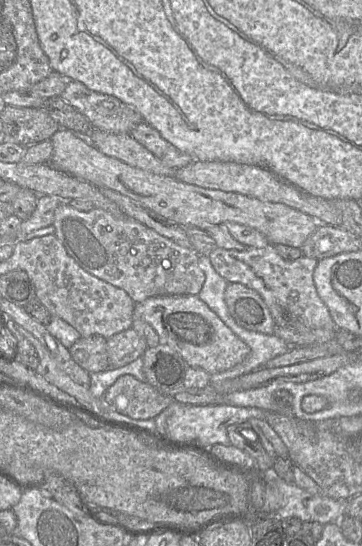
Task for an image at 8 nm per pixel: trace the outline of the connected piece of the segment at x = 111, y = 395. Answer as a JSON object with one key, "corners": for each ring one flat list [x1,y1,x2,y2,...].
{"corners":[[132,375,120,376,105,391,103,399,118,413,140,420,155,418,174,401]]}

